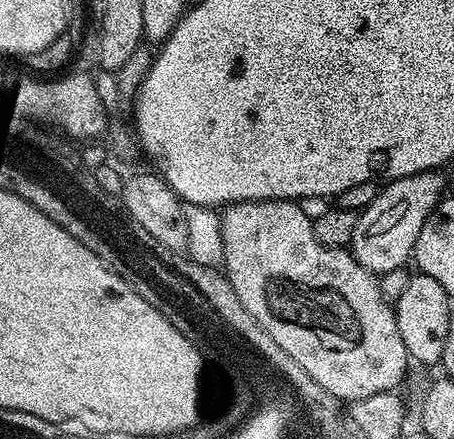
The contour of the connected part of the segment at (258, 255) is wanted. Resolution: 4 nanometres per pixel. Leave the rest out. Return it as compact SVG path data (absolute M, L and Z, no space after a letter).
M286 199L284 201L239 201L236 205L228 206L220 214L221 219L221 252L223 254L223 270L231 281L231 286L235 287L235 291L239 292L241 299L249 309L256 313L257 317L264 321L273 336L277 337L277 341L285 349L289 349L294 357L297 357L305 368L309 369L313 376L321 381L322 385L329 386L334 391L334 396L348 397L352 402L359 399L367 399L367 395L379 395L380 393L391 393L398 388L397 384L405 377L405 372L411 366L411 358L407 347L403 343L403 335L399 335L399 327L397 326L397 314L394 306L385 300L381 293L381 282L378 274L367 271L367 267L363 267L348 248L332 249L323 243L319 243L319 239L315 239L315 231L313 230L313 218L306 215L296 200Z

